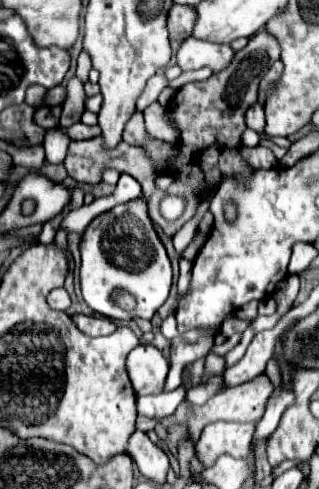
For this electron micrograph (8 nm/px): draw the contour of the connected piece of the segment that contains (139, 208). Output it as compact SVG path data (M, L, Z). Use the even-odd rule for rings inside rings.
M143 196L119 204L109 212L93 218L81 236L79 250L83 300L97 314L103 314L109 320L131 320L133 316L151 320L157 308L167 300L171 288L171 264L165 246L161 244L149 218L147 202ZM115 288L125 288L135 296L135 310L127 312L113 304L111 290Z

